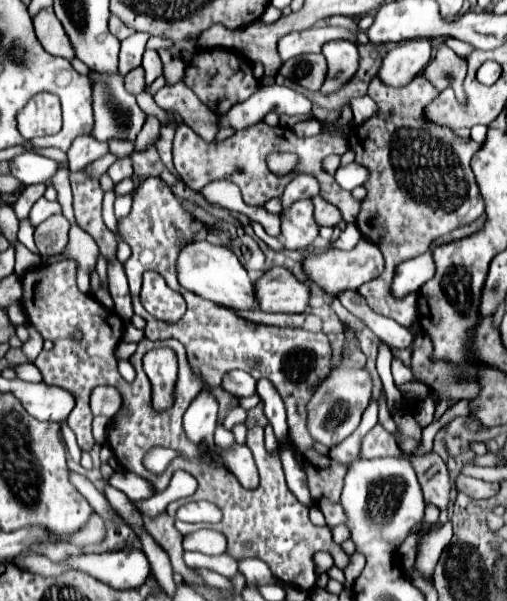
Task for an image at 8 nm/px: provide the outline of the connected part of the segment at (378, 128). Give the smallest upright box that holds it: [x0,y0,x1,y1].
[348,75,484,327]

